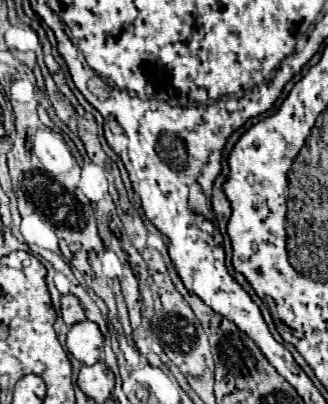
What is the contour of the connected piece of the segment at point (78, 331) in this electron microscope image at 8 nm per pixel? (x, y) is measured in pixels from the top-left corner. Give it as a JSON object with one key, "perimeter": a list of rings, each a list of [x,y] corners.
{"perimeter":[[[82,320],[80,324],[70,326],[66,346],[76,360],[90,366],[90,364],[98,362],[100,348],[104,346],[104,336],[102,336],[98,324],[90,322],[90,320]]]}

